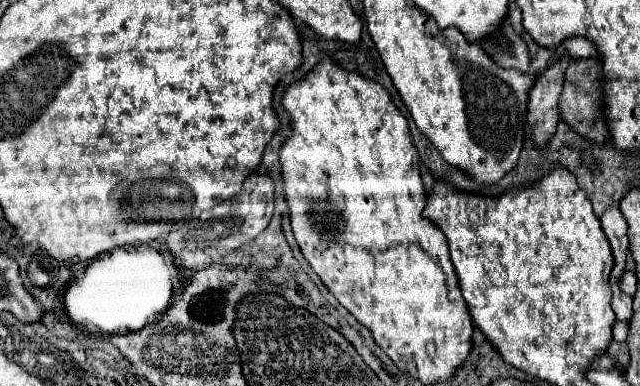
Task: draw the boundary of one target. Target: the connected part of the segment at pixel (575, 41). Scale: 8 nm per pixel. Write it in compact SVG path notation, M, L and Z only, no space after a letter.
M573 36L573 38L567 38L565 44L561 44L557 50L557 54L569 54L571 58L595 58L599 56L599 50L597 46L585 38L585 36Z

